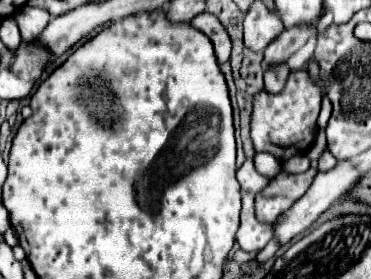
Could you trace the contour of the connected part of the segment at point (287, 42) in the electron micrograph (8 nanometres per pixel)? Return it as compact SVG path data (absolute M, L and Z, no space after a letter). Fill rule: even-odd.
M286 28L268 48L264 50L264 66L274 62L286 62L310 36L316 36L318 28Z

